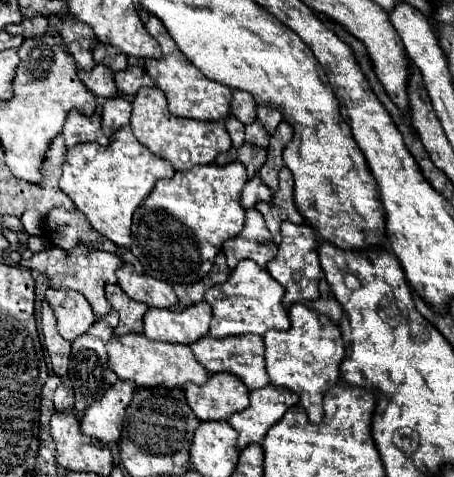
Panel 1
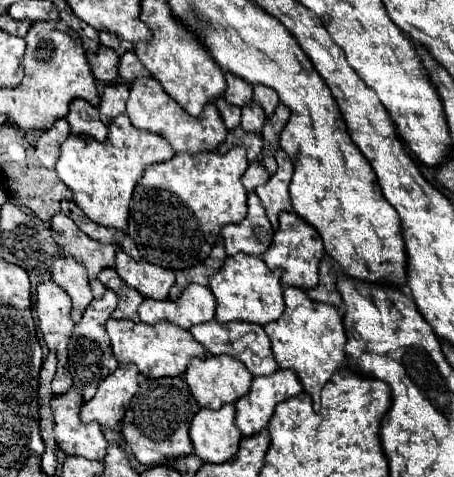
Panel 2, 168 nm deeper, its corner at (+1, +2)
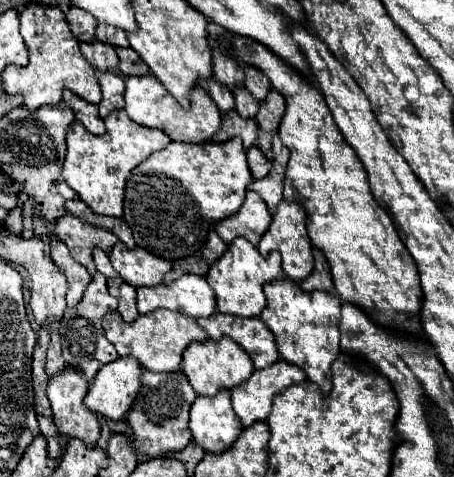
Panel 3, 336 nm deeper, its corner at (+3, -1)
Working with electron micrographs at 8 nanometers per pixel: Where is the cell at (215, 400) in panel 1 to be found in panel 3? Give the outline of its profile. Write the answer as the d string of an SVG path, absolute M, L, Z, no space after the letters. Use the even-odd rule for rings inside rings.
M206 339L204 343L190 343L184 351L182 373L188 377L190 385L198 395L216 395L220 389L232 389L246 381L252 371L250 355L232 339Z

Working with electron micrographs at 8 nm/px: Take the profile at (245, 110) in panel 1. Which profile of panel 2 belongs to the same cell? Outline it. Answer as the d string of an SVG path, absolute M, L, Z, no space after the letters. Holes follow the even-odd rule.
M226 72L226 82L228 82L228 88L226 88L224 98L230 104L234 104L238 108L244 108L252 102L252 86L250 84L246 84L244 80L240 80L238 76L234 76L230 72Z

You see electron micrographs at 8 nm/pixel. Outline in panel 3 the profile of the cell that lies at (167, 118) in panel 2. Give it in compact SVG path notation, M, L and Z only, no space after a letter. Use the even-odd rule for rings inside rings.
M144 75L144 77L126 77L126 113L130 115L132 121L144 127L156 127L162 129L166 135L170 135L172 141L184 141L184 143L204 143L210 141L212 135L220 129L220 111L216 103L212 103L212 97L202 89L194 87L190 95L190 107L184 109L176 99L164 89L164 85L154 77L154 75Z

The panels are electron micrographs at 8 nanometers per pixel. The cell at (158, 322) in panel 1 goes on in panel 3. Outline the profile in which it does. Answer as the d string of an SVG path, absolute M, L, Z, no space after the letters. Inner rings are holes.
M182 275L172 283L158 287L136 289L138 311L148 313L154 309L180 311L190 317L210 317L216 311L216 295L208 281L200 275Z

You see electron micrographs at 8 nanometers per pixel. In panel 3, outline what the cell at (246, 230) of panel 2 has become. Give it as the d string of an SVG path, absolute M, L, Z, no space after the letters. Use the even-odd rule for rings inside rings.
M248 191L246 199L236 215L230 215L228 219L222 219L216 223L216 233L230 243L234 237L246 237L252 245L260 241L264 231L268 229L272 221L272 215L268 207L264 207L264 199L260 199L256 193Z

